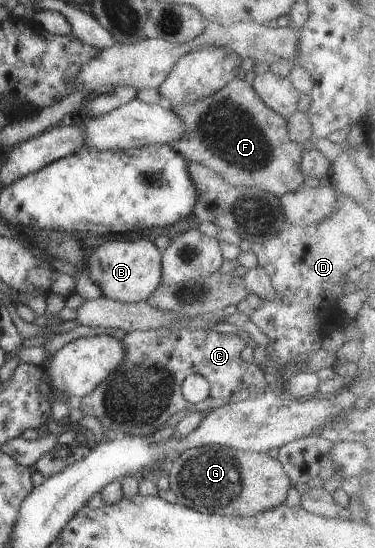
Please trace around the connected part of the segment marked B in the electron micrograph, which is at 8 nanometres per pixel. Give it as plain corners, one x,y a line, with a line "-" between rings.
150,241
102,242
98,249
88,253
88,277
98,285
102,296
117,302
139,302
145,299
160,283
160,251

